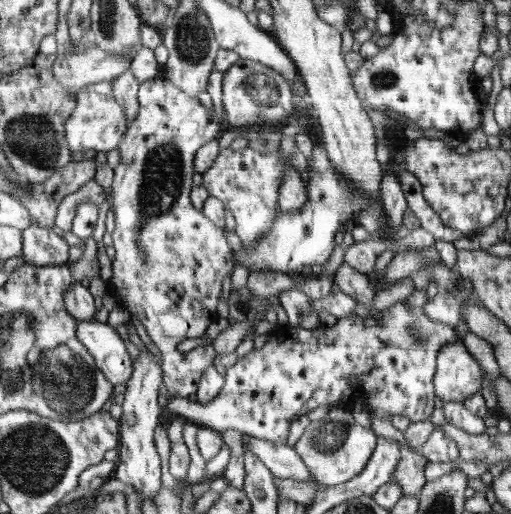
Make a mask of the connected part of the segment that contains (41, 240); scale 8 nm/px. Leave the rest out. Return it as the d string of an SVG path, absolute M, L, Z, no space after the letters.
M31 225L23 231L22 255L25 264L35 264L37 267L47 267L65 264L68 260L69 245L61 236L53 233L52 229Z

